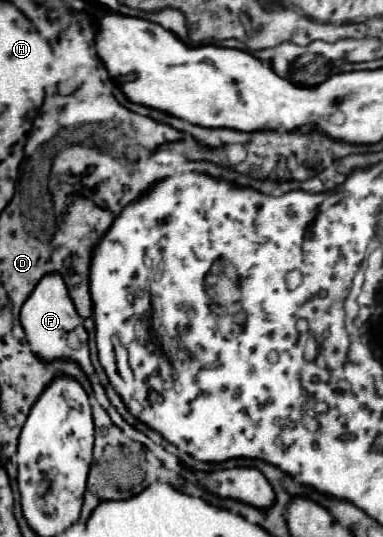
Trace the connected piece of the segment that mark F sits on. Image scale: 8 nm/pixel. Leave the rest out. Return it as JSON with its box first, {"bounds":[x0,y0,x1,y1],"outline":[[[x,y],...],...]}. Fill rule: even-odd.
{"bounds":[20,274,112,414],"outline":[[[46,274],[40,284],[36,286],[36,290],[30,294],[30,298],[24,302],[22,306],[22,312],[20,312],[20,322],[22,322],[22,328],[26,332],[26,342],[28,346],[32,348],[32,352],[44,360],[44,362],[52,362],[52,360],[72,360],[76,362],[88,376],[90,384],[92,384],[92,390],[94,390],[94,396],[96,400],[100,402],[100,406],[112,414],[112,406],[108,406],[108,396],[104,394],[104,388],[102,384],[98,382],[98,376],[94,372],[94,366],[90,362],[90,350],[88,350],[88,332],[84,328],[84,320],[82,316],[76,312],[70,296],[68,296],[68,290],[64,286],[64,280],[60,278],[60,274]],[[70,334],[74,334],[78,340],[80,340],[80,348],[70,348]]]}

